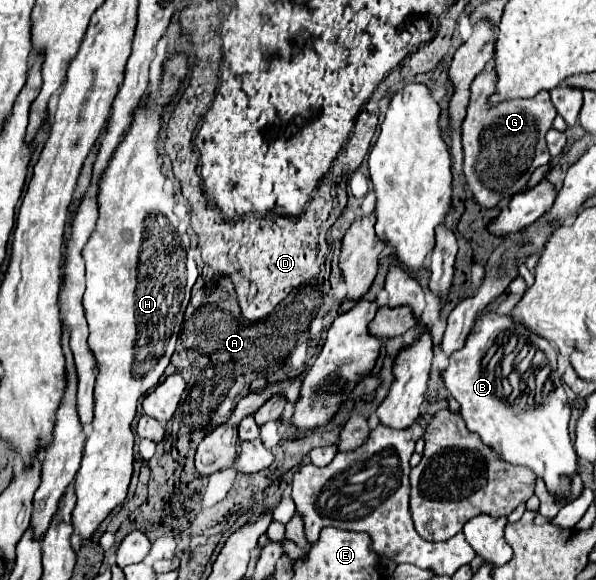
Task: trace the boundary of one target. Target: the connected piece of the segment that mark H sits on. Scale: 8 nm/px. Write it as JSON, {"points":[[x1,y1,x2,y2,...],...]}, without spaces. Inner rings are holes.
{"points":[[170,53,164,61,162,77,156,93,152,95,152,103,140,101,140,105,132,113,132,123,124,141,116,147,114,155,108,161,100,181,98,181,98,221,82,249,84,265,86,265,86,291,82,299,82,307,86,313,86,321,90,327,88,345,98,363,96,387,94,387,94,419,92,429,86,439,82,467,76,475,76,509,72,513,74,529,82,539,90,539,96,527,108,517,108,513,118,507,128,493,128,485,132,479,132,443,134,435,130,423,136,417,138,399,144,397,152,387,158,385,164,369,170,363,174,353,180,325,184,321,184,311,190,301,190,289,198,277,198,269,194,257,190,253,192,243,188,229,174,215,176,199,166,191,166,175,162,173,162,161,158,153,158,133,162,123,164,107,176,97,188,75,188,55,186,53]]}

